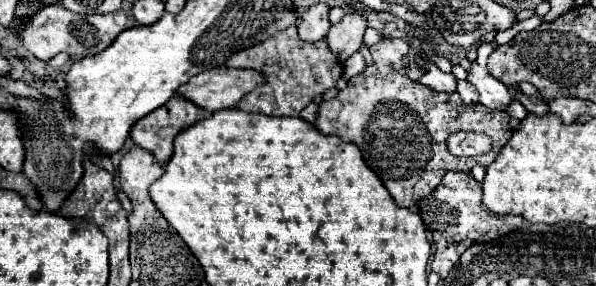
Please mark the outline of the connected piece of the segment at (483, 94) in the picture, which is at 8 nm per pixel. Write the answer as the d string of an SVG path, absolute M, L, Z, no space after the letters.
M482 43L478 47L478 57L472 63L472 69L468 71L468 81L478 89L482 105L486 105L490 109L506 111L512 101L512 95L510 95L508 87L504 87L504 83L500 83L498 79L494 79L488 73L488 67L486 67L486 59L492 53L492 47L494 47L494 43Z

